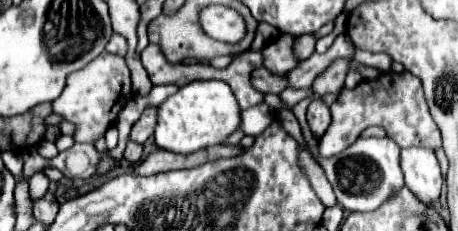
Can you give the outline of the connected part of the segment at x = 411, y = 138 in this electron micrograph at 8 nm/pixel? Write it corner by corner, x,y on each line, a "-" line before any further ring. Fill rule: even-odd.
408,71
382,73
376,79
362,79
354,89
344,87
338,99
330,105
330,113
332,113
332,123
318,145
324,157
332,157
338,151
344,151
358,139
358,135
366,127
372,127
372,125
384,127
386,135
392,141
396,141
402,149
418,145
418,147
436,151
442,147
440,129
436,127
428,111
428,105
422,93
422,83
418,77
414,77

